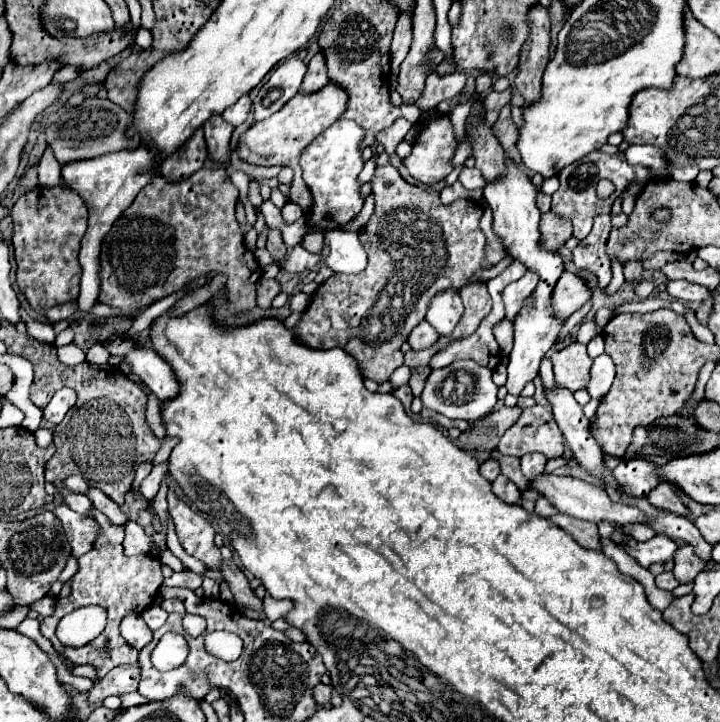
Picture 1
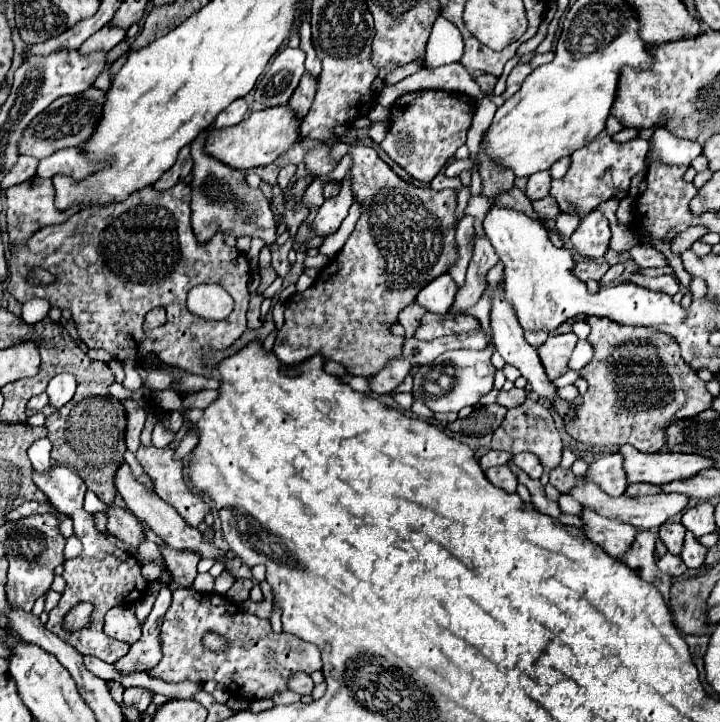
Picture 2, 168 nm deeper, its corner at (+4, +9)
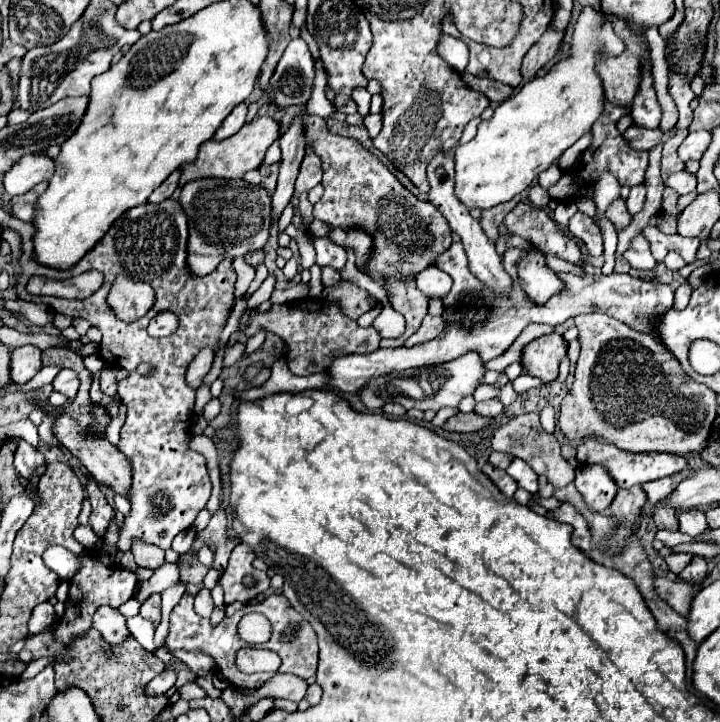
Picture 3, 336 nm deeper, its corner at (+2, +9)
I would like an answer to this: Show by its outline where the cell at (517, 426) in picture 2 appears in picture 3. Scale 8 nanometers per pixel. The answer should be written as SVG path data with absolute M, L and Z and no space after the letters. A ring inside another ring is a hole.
M537 412L515 416L515 418L509 420L505 426L501 426L501 428L493 434L493 438L491 438L491 448L497 450L497 452L513 454L515 458L525 460L537 474L547 476L547 480L549 480L555 488L567 486L567 484L575 478L575 470L573 470L573 468L569 466L569 462L561 456L561 444L557 442L555 434L549 434L549 432L545 432L545 430L541 428L539 414L537 414Z

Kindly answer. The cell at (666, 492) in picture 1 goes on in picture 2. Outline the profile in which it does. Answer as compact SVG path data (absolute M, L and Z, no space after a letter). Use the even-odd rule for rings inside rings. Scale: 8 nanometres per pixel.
M631 484L631 486L627 486L625 496L643 496L639 492L655 492L657 494L657 492L661 492L661 488L655 484Z

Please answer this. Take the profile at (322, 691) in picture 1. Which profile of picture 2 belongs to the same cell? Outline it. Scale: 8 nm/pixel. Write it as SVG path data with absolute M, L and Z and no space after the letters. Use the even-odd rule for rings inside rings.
M293 674L287 680L287 688L297 692L299 696L309 696L311 690L313 690L313 680L307 674Z

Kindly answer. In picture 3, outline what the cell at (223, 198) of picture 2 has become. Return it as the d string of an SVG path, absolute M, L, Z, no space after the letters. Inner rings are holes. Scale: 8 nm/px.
M201 178L183 186L179 202L189 218L187 268L193 274L209 274L225 256L243 256L251 250L263 248L269 240L271 198L267 190L261 186L253 186L245 180Z

